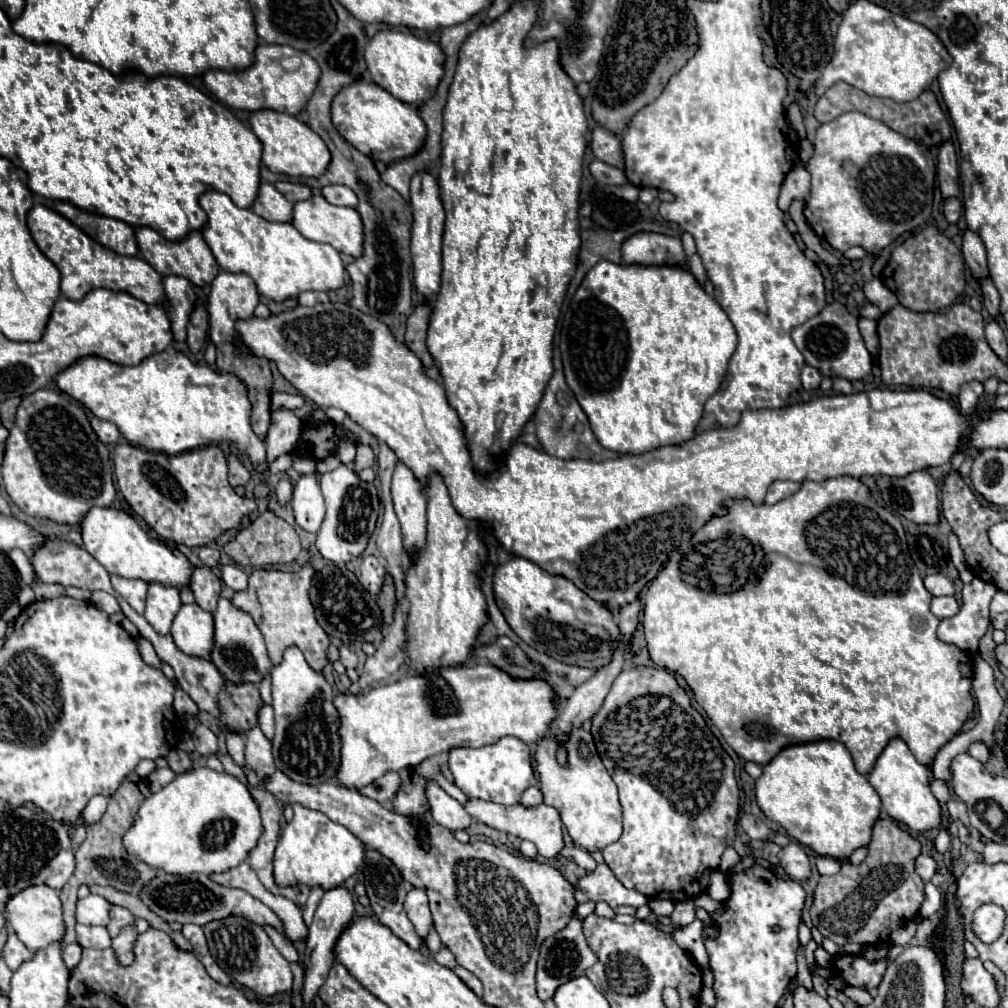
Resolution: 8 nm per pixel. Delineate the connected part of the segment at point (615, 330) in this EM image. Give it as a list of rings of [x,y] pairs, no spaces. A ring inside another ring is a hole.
[[[601,260],[597,266],[593,266],[589,274],[585,276],[583,284],[579,286],[579,290],[575,292],[569,312],[563,318],[561,342],[559,342],[567,384],[573,390],[579,406],[587,414],[597,442],[601,442],[601,446],[605,446],[607,450],[623,452],[623,454],[643,454],[661,446],[673,446],[673,444],[691,440],[703,416],[705,402],[717,392],[717,388],[721,386],[725,378],[727,364],[731,354],[735,352],[735,346],[737,346],[737,334],[733,324],[725,316],[725,312],[719,308],[719,304],[709,294],[705,294],[705,290],[697,284],[691,272],[679,266],[627,266],[627,264],[613,264],[607,260]]]

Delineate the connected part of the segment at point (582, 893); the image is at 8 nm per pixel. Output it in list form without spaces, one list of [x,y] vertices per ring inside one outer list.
[[[599,864],[595,868],[595,872],[583,876],[577,884],[575,890],[575,898],[577,902],[585,902],[585,900],[595,900],[595,902],[607,902],[609,906],[643,906],[649,902],[649,898],[645,898],[645,894],[633,890],[633,888],[625,888],[611,872],[611,868],[607,864]]]

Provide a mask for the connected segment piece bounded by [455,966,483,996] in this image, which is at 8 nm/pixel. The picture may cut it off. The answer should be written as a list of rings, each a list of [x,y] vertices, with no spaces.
[[[455,966],[455,974],[477,994],[477,996],[481,996],[483,994],[483,984],[481,984],[481,980],[473,974],[473,972],[469,972],[469,970],[465,970],[463,966]]]

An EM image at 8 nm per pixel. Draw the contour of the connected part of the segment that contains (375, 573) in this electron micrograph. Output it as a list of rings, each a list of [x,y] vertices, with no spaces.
[[[363,556],[359,582],[361,582],[373,596],[377,596],[377,592],[381,590],[381,586],[383,586],[383,576],[385,576],[385,566],[383,566],[375,556]]]

